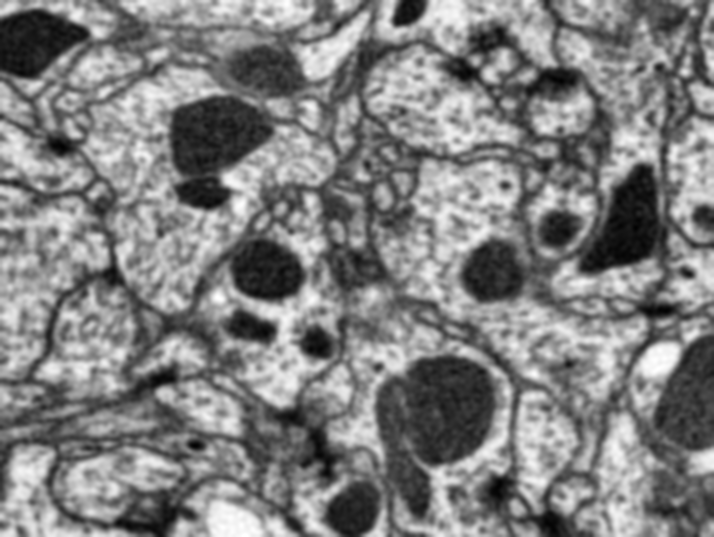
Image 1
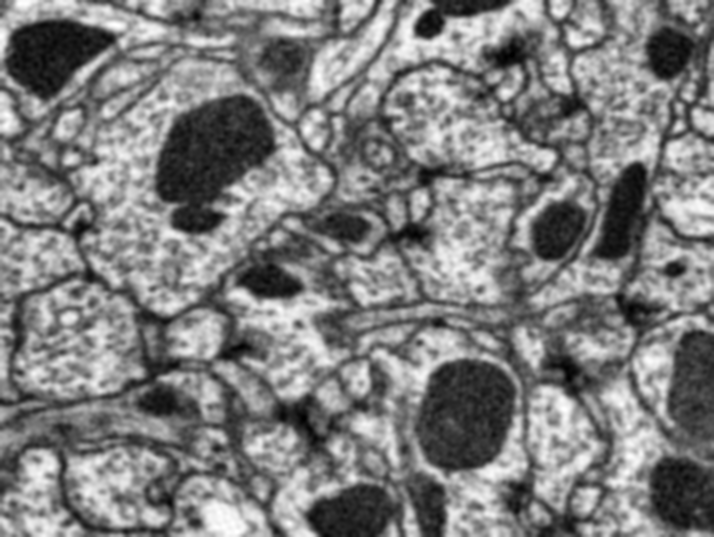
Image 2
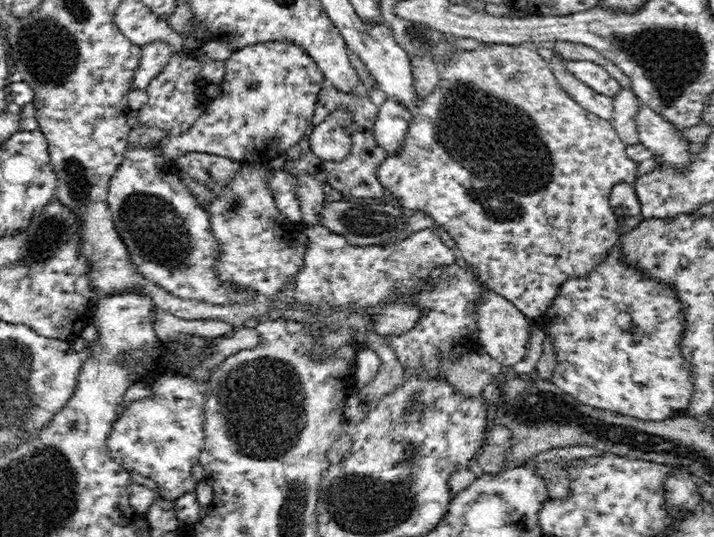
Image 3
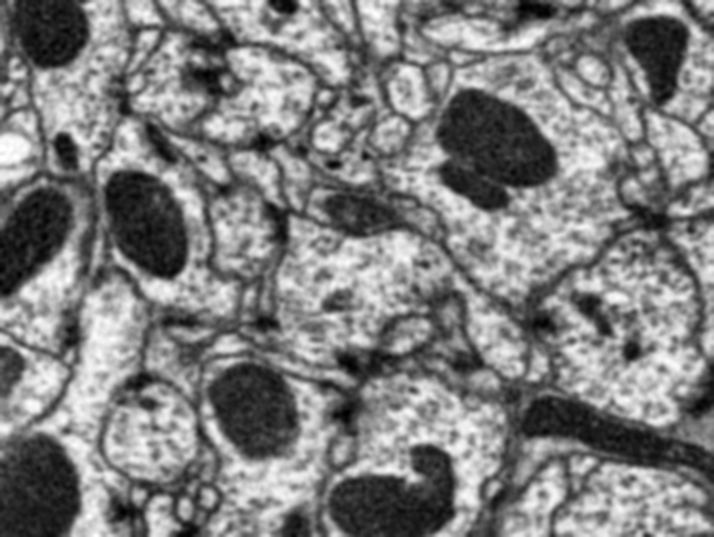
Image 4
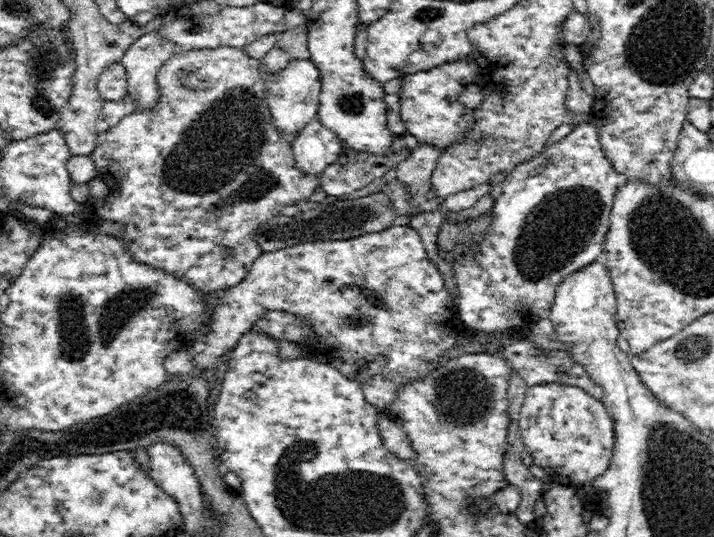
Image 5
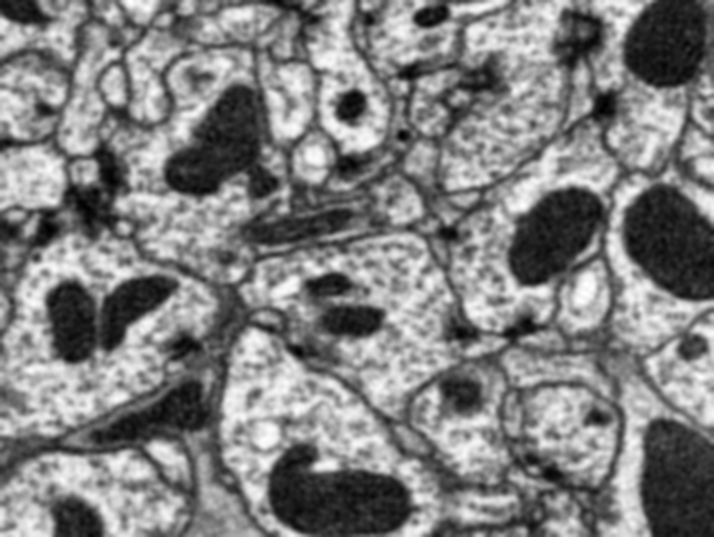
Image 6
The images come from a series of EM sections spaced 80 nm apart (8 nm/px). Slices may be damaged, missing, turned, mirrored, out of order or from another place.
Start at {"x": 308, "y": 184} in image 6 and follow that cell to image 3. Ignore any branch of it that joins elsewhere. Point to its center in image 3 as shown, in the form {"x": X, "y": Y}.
{"x": 389, "y": 132}

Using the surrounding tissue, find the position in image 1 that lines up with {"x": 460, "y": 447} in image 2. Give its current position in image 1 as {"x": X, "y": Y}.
{"x": 445, "y": 439}

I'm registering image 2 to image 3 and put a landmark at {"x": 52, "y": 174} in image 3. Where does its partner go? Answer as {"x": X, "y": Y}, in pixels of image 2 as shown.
{"x": 657, "y": 176}

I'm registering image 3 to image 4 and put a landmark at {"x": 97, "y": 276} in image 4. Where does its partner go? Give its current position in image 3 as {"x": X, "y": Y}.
{"x": 112, "y": 276}

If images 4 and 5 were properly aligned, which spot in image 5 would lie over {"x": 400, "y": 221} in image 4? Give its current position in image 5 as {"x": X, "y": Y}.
{"x": 304, "y": 231}

